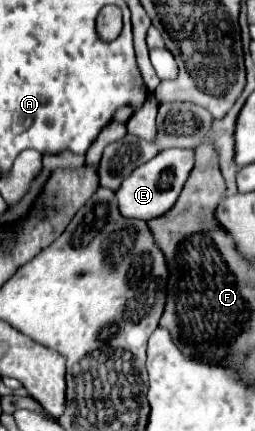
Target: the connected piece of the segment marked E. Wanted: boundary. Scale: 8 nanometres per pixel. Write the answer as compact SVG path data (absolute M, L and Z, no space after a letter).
M165 149L157 153L151 161L137 167L117 189L117 203L121 215L129 219L155 219L159 215L165 215L167 209L171 209L193 169L195 153L191 149Z

